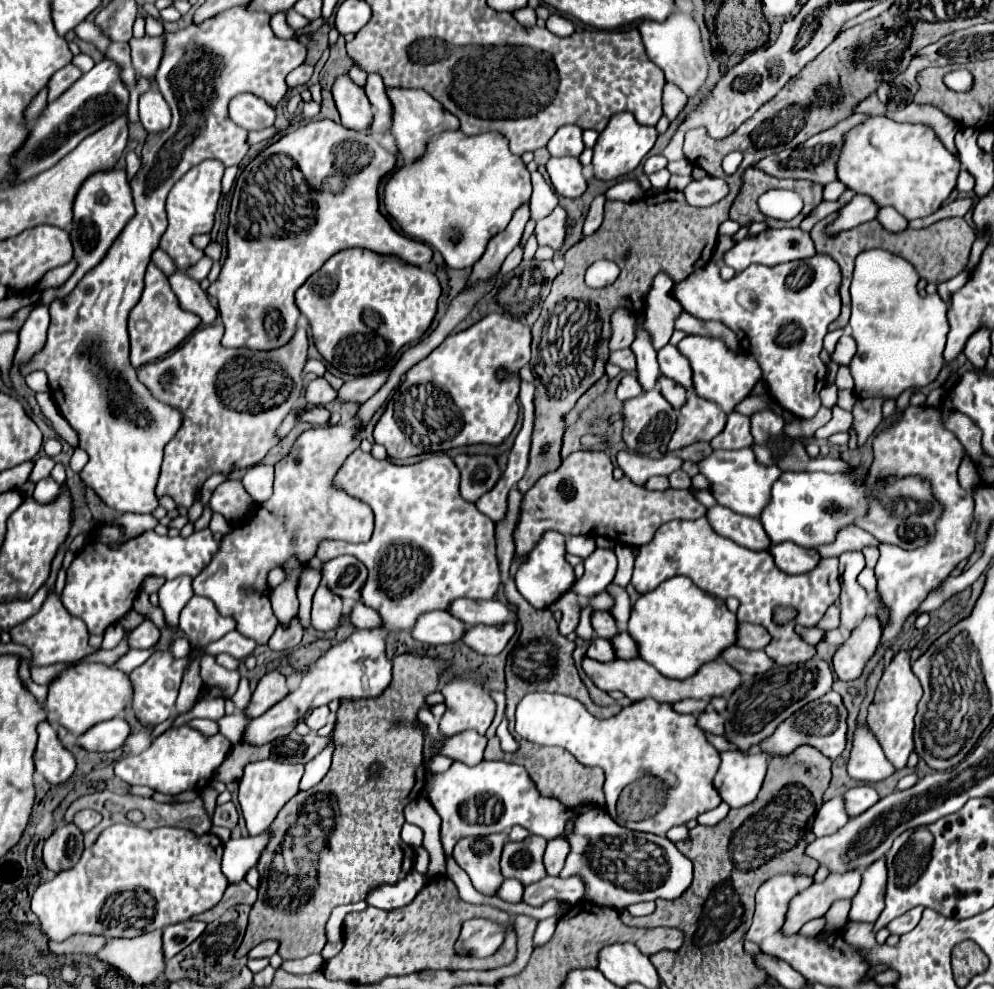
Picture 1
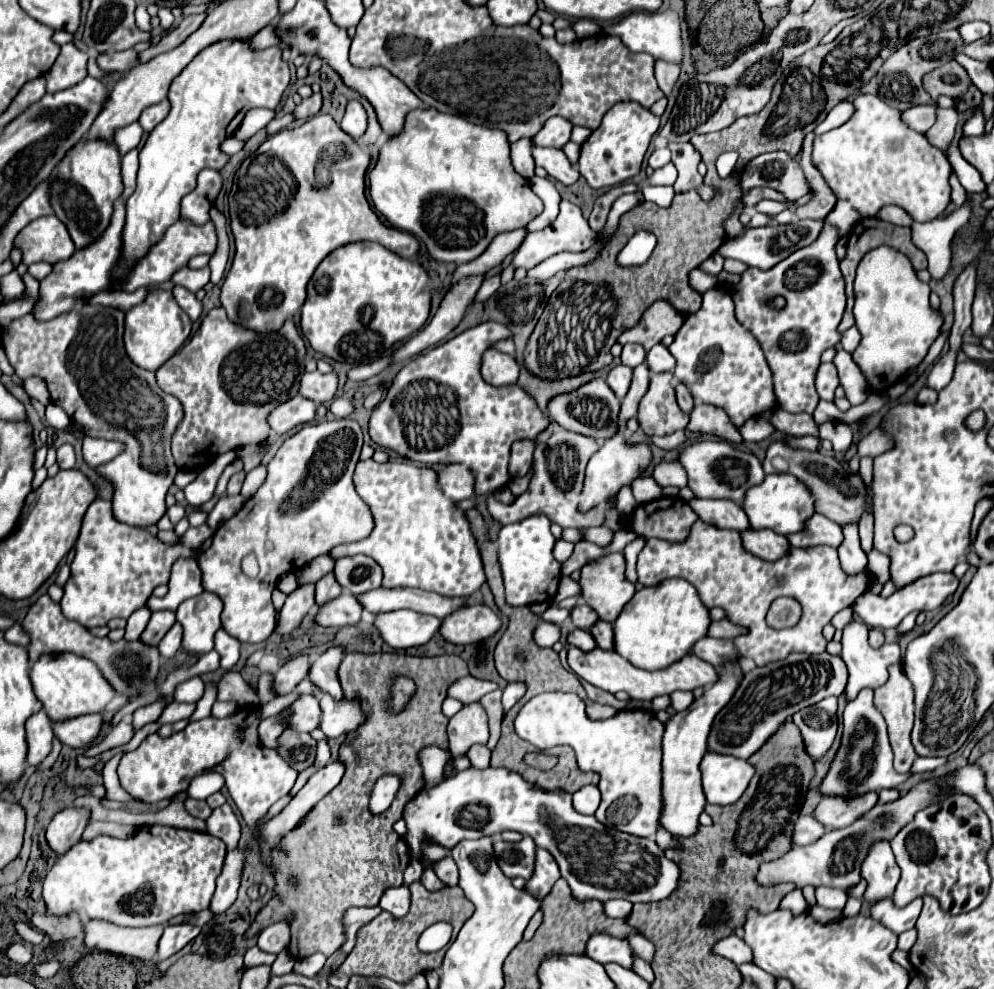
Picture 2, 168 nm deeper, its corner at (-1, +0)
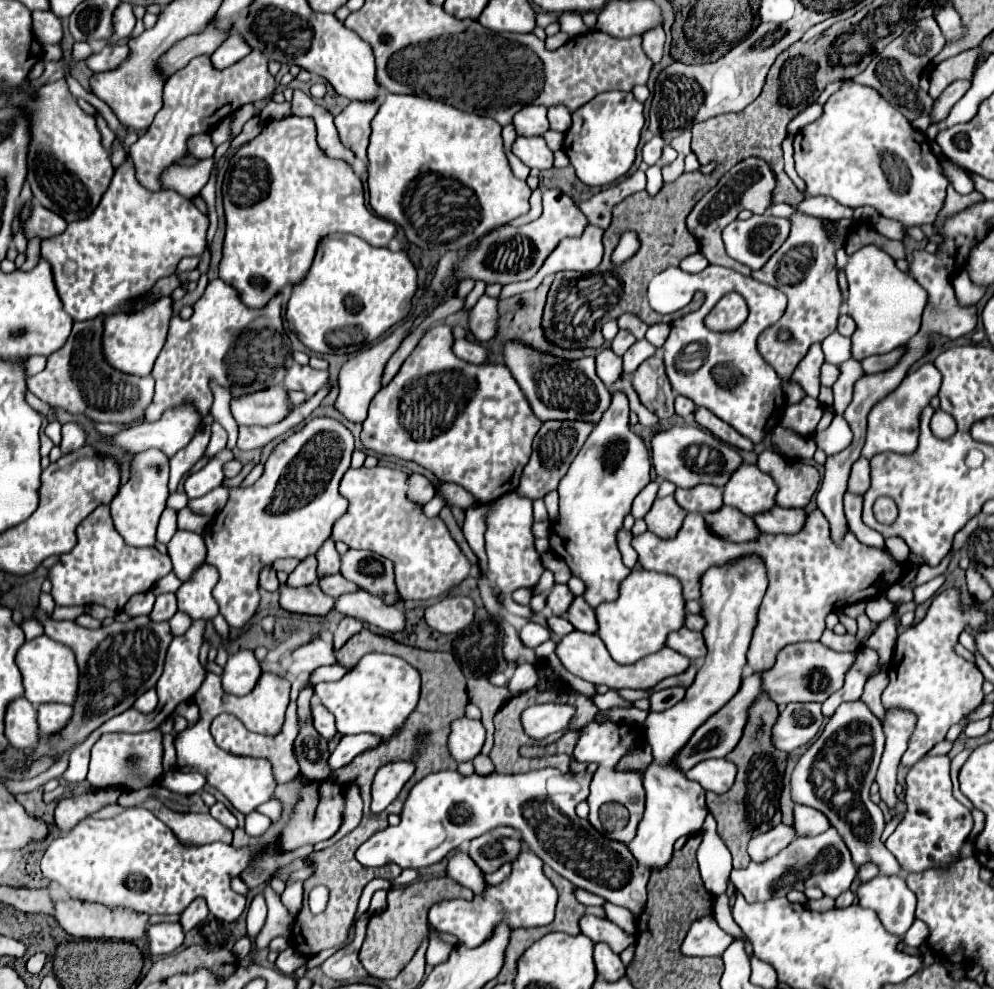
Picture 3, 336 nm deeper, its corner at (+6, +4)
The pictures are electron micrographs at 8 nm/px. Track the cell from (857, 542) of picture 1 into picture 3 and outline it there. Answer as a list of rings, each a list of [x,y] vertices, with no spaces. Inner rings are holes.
[[[774,508],[774,512],[762,512],[762,516],[756,516],[754,522],[758,524],[760,532],[766,534],[798,534],[806,524],[806,510],[794,508]]]

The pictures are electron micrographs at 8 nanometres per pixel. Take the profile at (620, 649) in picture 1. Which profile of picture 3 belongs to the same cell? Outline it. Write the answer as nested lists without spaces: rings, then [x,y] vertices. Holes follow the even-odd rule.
[[[578,596],[574,600],[574,604],[570,606],[568,612],[568,620],[570,624],[586,634],[596,634],[598,632],[598,624],[596,624],[596,612],[582,600],[582,596]]]

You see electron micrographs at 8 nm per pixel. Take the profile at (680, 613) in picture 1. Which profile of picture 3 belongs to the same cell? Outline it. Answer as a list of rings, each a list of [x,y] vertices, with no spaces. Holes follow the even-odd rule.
[[[632,570],[628,580],[622,582],[622,586],[620,586],[620,598],[616,602],[600,604],[596,608],[596,618],[598,618],[598,626],[600,626],[598,636],[602,638],[610,656],[618,664],[634,664],[634,662],[662,650],[666,646],[666,636],[684,626],[684,618],[686,618],[684,606],[686,606],[686,602],[682,596],[682,584],[676,576],[668,576],[668,574],[660,574],[660,572],[648,572],[648,570]]]

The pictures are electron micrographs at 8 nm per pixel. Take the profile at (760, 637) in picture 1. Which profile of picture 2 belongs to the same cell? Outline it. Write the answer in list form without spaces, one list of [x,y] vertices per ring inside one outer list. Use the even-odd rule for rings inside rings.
[[[719,620],[719,622],[711,622],[709,624],[707,636],[711,636],[711,638],[729,638],[731,640],[731,638],[743,634],[743,632],[745,632],[745,628],[737,628],[729,620]]]

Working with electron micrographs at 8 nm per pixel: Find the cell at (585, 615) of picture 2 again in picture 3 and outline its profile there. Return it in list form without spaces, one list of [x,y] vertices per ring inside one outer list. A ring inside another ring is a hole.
[[[554,584],[554,588],[548,594],[548,606],[554,616],[566,616],[572,600],[574,600],[574,594],[564,584]]]

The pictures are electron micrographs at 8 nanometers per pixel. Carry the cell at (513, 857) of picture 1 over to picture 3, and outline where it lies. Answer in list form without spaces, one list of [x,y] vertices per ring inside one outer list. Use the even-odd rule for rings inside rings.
[[[482,834],[474,838],[468,846],[468,852],[482,872],[496,872],[506,862],[514,862],[520,854],[522,842],[518,838],[496,838],[492,834]]]

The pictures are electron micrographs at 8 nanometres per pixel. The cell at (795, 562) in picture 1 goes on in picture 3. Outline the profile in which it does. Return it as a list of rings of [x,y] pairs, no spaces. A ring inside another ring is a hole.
[[[724,506],[722,512],[706,514],[706,522],[718,536],[722,536],[730,542],[736,542],[736,544],[758,540],[758,536],[760,536],[760,530],[758,530],[754,518],[746,516],[742,512],[736,512],[730,506]]]

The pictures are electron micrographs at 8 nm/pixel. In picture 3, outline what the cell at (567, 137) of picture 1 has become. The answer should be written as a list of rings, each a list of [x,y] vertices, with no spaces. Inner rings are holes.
[[[530,106],[522,108],[518,116],[514,116],[514,128],[518,136],[544,136],[550,130],[548,122],[548,110],[542,106]]]

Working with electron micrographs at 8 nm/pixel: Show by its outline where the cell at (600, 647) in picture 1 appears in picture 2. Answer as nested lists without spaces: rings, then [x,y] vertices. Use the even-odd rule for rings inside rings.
[[[573,630],[573,632],[569,632],[569,634],[567,634],[567,642],[569,642],[571,646],[577,646],[577,648],[585,650],[585,652],[589,652],[589,650],[595,648],[593,636],[591,636],[589,632],[585,632],[585,630]]]

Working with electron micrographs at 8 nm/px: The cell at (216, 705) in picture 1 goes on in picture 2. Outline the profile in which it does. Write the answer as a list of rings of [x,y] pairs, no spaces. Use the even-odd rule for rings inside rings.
[[[225,672],[219,680],[219,696],[217,700],[233,700],[241,708],[243,706],[257,706],[259,698],[253,688],[243,680],[239,672]]]

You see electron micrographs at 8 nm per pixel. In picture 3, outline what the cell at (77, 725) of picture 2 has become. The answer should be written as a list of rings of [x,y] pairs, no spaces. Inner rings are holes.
[[[42,704],[38,706],[38,726],[44,736],[60,732],[72,718],[74,708],[66,704]]]

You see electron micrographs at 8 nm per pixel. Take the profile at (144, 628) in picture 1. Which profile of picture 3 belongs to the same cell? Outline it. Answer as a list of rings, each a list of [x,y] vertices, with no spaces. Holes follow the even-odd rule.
[[[160,594],[156,598],[154,610],[148,614],[152,622],[164,622],[170,620],[170,616],[176,614],[176,596],[174,594]]]

